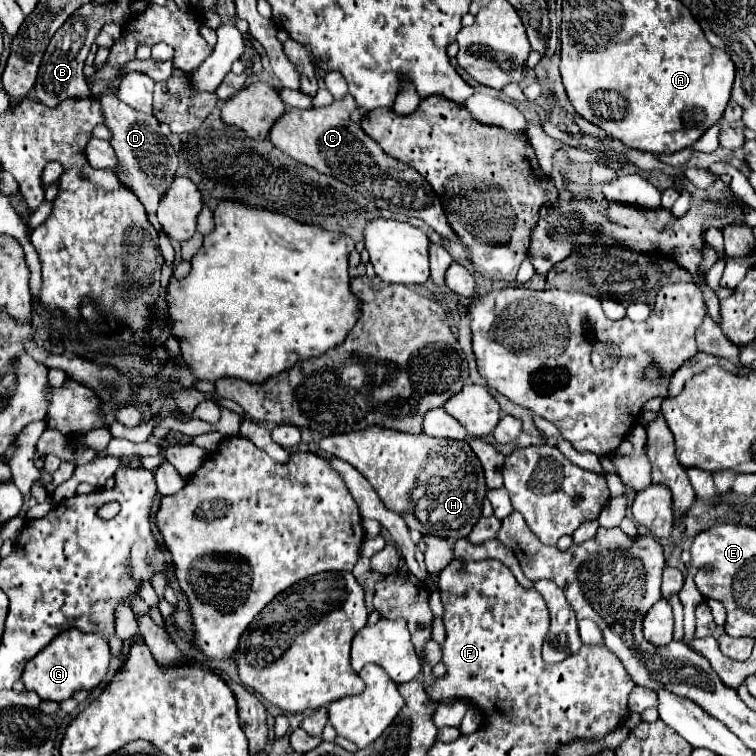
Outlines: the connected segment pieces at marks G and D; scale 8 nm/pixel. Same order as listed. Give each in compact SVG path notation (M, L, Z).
M80 630L62 632L54 642L50 642L42 652L34 656L24 668L22 680L26 690L36 692L42 700L62 702L74 696L78 690L94 690L98 688L110 666L110 648L106 640L96 634L84 634Z
M102 94L102 98L98 98L98 100L100 100L100 104L112 102L108 106L108 110L104 112L104 124L112 132L110 144L116 150L116 158L120 164L120 168L116 168L114 172L116 172L118 180L122 180L122 184L126 184L126 188L130 188L138 196L138 200L144 204L146 212L154 214L158 208L158 202L166 194L166 188L170 188L170 184L176 178L178 156L174 152L174 146L160 132L160 122L152 114L134 112L128 104L122 104L116 98L116 94Z

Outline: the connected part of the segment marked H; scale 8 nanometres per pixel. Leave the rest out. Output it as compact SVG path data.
M374 426L360 432L326 436L320 442L320 448L326 452L326 456L338 456L350 462L360 474L364 474L364 478L378 492L384 506L404 516L412 530L420 530L424 534L436 534L440 538L448 532L454 532L454 540L456 540L456 538L466 538L472 526L476 524L476 520L482 516L482 500L488 492L484 482L484 472L480 460L474 456L472 448L464 440L432 438L426 434L406 434L406 432Z

